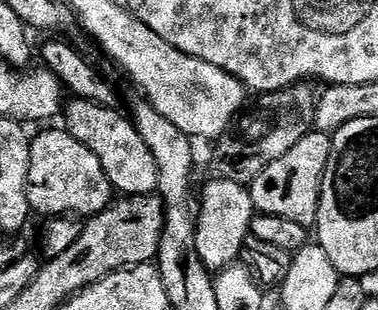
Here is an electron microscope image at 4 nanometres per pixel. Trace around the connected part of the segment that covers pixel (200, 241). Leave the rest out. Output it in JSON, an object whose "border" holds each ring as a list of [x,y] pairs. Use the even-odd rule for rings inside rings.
{"border":[[[215,177],[213,181],[200,190],[196,246],[200,260],[204,260],[206,267],[212,272],[221,272],[243,257],[246,240],[251,237],[250,225],[256,211],[250,191],[245,185],[220,177]]]}

